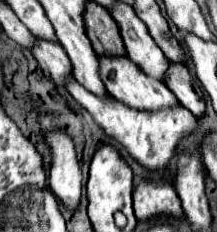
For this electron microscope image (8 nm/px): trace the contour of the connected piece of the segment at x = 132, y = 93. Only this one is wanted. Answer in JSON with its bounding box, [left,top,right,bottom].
[98,56,176,110]

